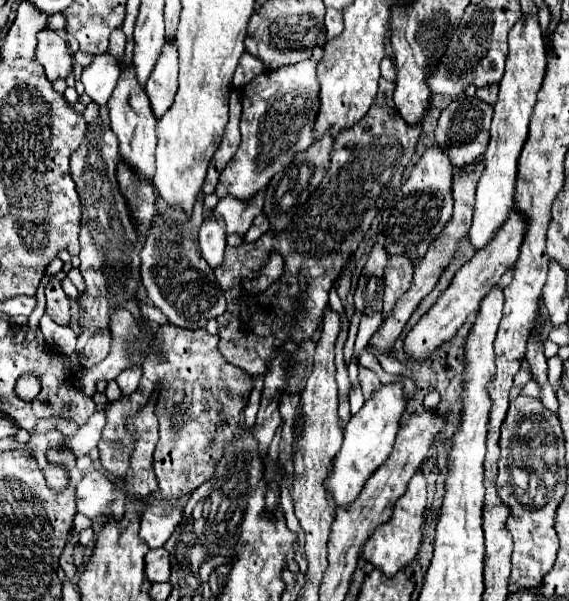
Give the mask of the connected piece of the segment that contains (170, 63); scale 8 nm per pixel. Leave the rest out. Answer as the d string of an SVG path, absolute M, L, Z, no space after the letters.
M175 37L165 39L161 55L157 57L155 67L145 83L145 91L149 95L149 101L157 119L171 107L177 91L177 71L179 71L177 57L179 55L177 55Z

